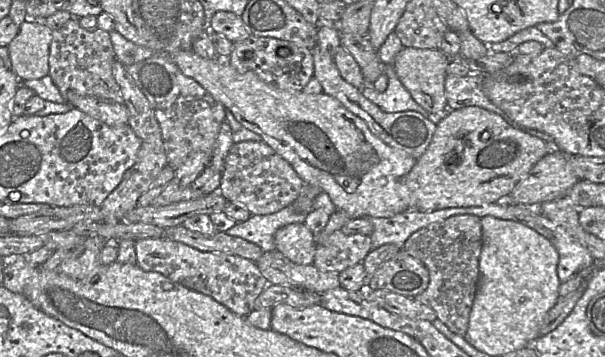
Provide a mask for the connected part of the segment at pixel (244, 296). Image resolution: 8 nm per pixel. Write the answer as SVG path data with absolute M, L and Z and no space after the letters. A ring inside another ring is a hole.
M166 238L137 240L135 252L137 265L142 270L163 274L176 283L212 297L243 317L254 309L256 298L269 285L254 261L237 255L203 252Z

